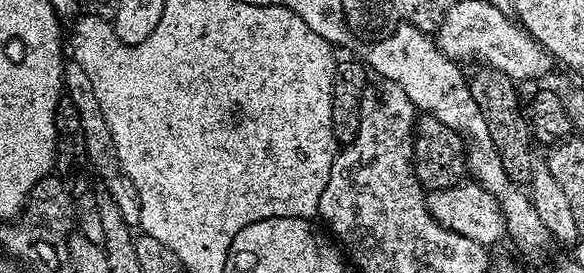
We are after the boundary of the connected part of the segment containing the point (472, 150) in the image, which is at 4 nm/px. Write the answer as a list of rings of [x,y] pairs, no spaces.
[[[402,24],[374,42],[377,43],[370,48],[367,57],[368,69],[378,79],[399,84],[421,114],[435,116],[435,120],[447,124],[447,128],[465,139],[468,173],[472,181],[478,182],[500,204],[508,241],[513,241],[521,250],[543,249],[551,235],[543,220],[539,220],[539,212],[535,212],[528,193],[509,179],[510,171],[503,160],[499,160],[491,132],[487,132],[487,120],[483,120],[483,112],[479,112],[479,104],[475,104],[475,96],[471,96],[466,71],[461,71],[454,59],[445,57],[426,31],[412,24]]]

